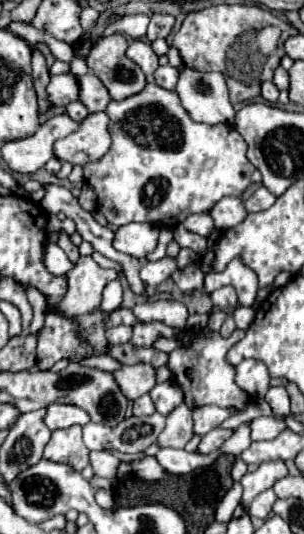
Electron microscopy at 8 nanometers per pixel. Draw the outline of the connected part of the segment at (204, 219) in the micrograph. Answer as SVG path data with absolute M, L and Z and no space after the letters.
M199 213L199 215L189 215L183 225L191 231L191 233L197 233L197 235L203 235L203 237L209 237L211 231L215 229L213 225L213 219L207 215L207 213Z

